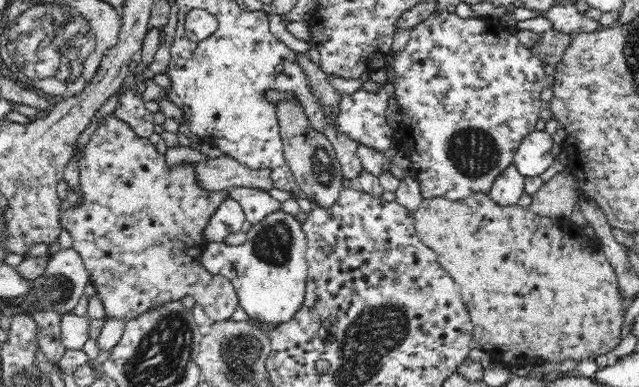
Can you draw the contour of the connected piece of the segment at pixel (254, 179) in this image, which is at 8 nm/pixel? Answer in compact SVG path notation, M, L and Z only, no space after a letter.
M224 155L205 162L194 163L194 175L198 186L210 192L219 192L233 187L272 188L271 170L254 170Z

